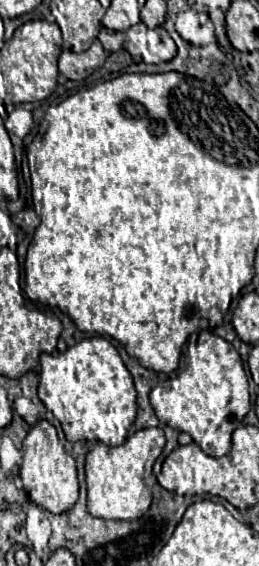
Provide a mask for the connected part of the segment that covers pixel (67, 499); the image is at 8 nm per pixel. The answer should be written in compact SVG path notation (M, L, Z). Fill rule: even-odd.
M46 419L38 421L28 431L22 443L22 453L24 461L20 465L20 481L22 481L22 491L28 495L28 499L50 513L66 513L68 509L72 509L78 497L76 461L72 459L72 455L66 453L54 425L50 425Z

